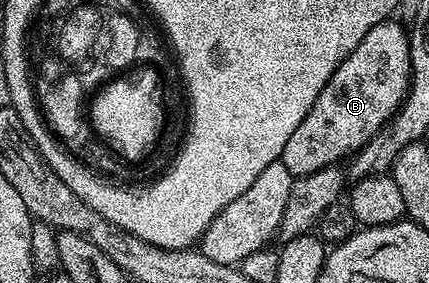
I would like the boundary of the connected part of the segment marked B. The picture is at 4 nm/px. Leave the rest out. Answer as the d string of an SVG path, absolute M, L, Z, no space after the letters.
M396 20L374 24L374 28L366 32L362 44L338 64L326 88L318 92L314 108L306 112L306 120L302 120L302 124L294 128L290 140L286 140L280 161L290 168L293 178L343 163L399 112L411 78L409 31L405 27L403 30Z

